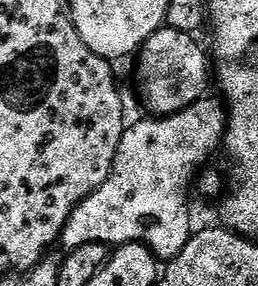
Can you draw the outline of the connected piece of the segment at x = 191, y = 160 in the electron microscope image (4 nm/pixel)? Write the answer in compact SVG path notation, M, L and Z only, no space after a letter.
M205 96L198 100L195 100L192 104L190 104L189 107L184 107L182 108L181 111L174 112L172 115L166 115L164 117L145 116L146 118L142 119L141 122L136 122L133 124L133 126L131 123L131 125L129 125L127 129L125 129L124 135L122 136L122 140L118 144L118 152L114 156L114 164L112 165L112 175L109 176L108 181L101 184L100 187L98 187L96 191L93 192L93 194L87 194L84 197L84 199L82 199L81 202L77 206L74 207L74 209L72 210L72 215L70 215L70 217L68 218L68 223L66 223L64 226L64 231L62 231L62 233L60 234L59 241L61 243L65 242L66 244L65 247L68 247L68 248L71 248L74 246L81 246L82 244L98 244L99 242L101 242L102 245L107 246L109 248L115 248L118 246L124 246L128 242L141 242L141 244L143 244L144 246L147 246L148 249L151 250L152 253L156 255L157 259L171 260L173 258L176 258L178 256L178 252L181 250L181 248L185 246L185 244L188 243L189 238L191 238L194 233L194 225L192 226L192 218L190 215L188 215L188 185L190 185L191 182L193 185L193 183L197 181L198 175L201 173L202 168L207 167L209 165L208 157L210 157L211 154L214 153L216 149L218 151L221 149L221 146L224 140L224 135L228 128L228 112L227 112L225 103L221 101L219 97L216 97L216 98L212 98L212 96Z

